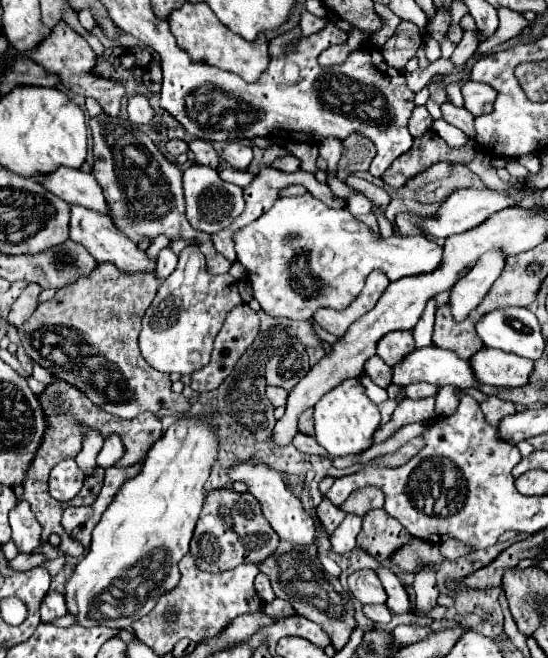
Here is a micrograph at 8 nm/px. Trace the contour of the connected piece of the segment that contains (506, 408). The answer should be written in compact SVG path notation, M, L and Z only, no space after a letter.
M489 395L489 397L481 403L481 411L483 411L487 423L495 427L497 421L501 421L503 415L515 411L515 403L511 403L511 401L503 401L503 399L499 399L499 397Z

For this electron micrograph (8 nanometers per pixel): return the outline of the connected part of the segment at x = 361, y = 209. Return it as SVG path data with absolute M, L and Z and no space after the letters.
M353 195L349 197L349 211L359 217L363 213L371 213L371 201L367 201L367 197L363 195Z

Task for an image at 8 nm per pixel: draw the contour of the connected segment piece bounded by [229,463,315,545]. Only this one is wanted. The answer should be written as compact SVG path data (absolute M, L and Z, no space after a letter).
M237 463L233 465L233 469L229 471L233 481L245 481L249 491L259 499L263 515L267 517L267 521L271 523L271 527L275 529L275 533L289 543L295 545L311 545L313 537L315 537L315 525L311 515L303 509L301 501L285 487L281 473L275 473L271 469L267 469L263 463Z

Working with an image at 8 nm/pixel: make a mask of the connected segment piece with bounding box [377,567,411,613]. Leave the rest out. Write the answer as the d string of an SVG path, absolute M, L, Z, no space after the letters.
M385 567L377 569L377 575L379 575L383 589L387 593L387 607L393 613L409 613L411 601L409 601L409 595L407 595L403 583L399 581L399 577L391 569L385 569Z

